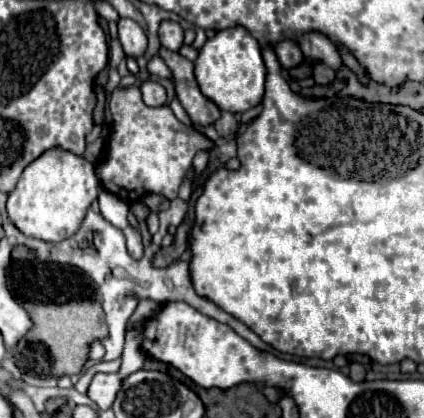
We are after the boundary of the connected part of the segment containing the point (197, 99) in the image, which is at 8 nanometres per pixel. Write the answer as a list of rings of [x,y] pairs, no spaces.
[[[165,48],[159,50],[159,56],[165,60],[165,64],[171,68],[175,76],[175,92],[191,124],[195,128],[205,128],[215,124],[221,118],[221,110],[201,94],[199,84],[193,76],[193,62],[183,58],[179,52],[171,52]]]

